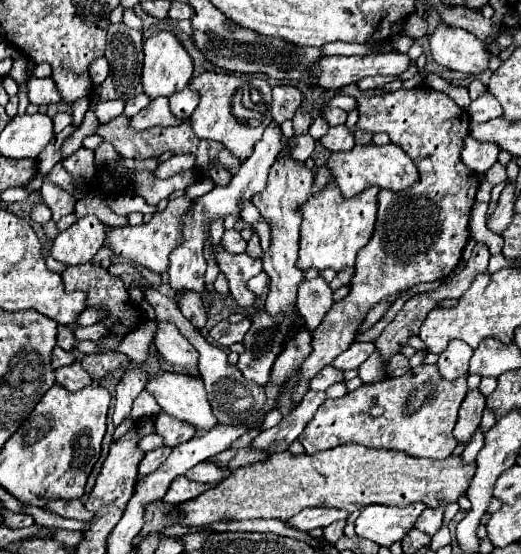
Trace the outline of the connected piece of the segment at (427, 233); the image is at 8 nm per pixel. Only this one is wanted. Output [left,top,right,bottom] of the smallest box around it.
[291,85,479,403]

